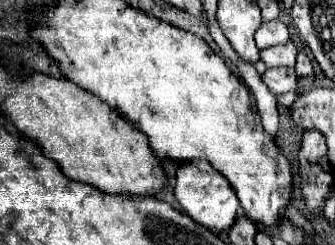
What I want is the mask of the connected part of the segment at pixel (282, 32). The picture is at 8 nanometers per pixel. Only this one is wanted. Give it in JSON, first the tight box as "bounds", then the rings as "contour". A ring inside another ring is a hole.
{"bounds":[255,20,289,50],"contour":[[[271,20],[267,24],[261,24],[259,32],[255,34],[255,44],[259,50],[285,42],[289,42],[289,30],[281,20]]]}

